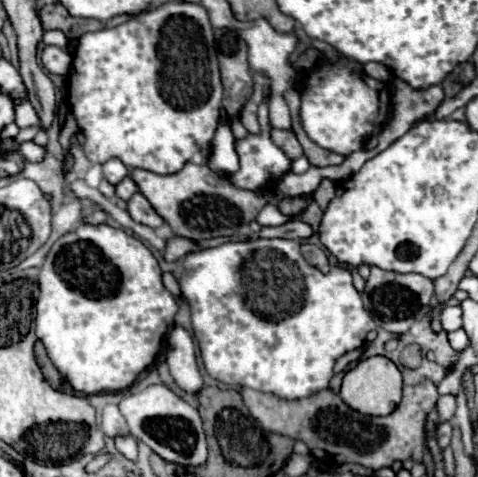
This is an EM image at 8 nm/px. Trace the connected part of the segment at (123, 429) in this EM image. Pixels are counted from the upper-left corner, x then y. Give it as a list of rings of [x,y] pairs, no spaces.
[[[106,405],[102,415],[102,431],[106,437],[128,437],[130,429],[126,427],[126,419],[122,419],[122,413],[118,413],[118,407]]]

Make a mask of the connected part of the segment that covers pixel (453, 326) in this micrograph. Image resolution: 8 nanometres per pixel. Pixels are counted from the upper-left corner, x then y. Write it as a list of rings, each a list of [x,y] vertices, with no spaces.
[[[446,307],[440,313],[440,323],[442,323],[442,329],[446,333],[460,329],[462,327],[462,311],[460,311],[460,307]]]

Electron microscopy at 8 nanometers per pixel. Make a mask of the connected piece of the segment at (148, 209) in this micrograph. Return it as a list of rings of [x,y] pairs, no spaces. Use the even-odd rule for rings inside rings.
[[[134,193],[130,197],[130,201],[128,201],[128,213],[130,213],[130,217],[134,221],[138,221],[142,225],[148,225],[148,227],[160,227],[164,223],[142,193]]]

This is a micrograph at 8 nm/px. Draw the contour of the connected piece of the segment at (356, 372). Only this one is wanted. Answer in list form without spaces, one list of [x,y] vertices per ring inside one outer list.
[[[388,357],[362,359],[354,369],[344,375],[340,397],[364,415],[390,415],[402,399],[402,373]]]

